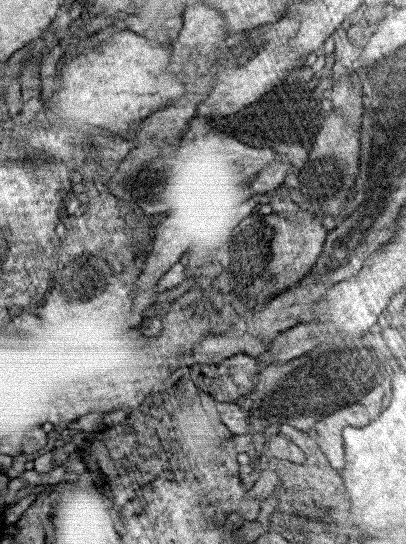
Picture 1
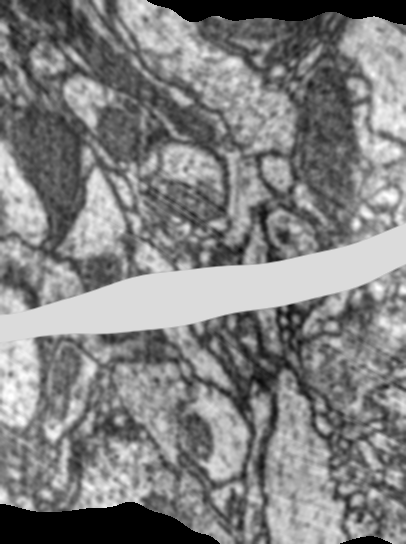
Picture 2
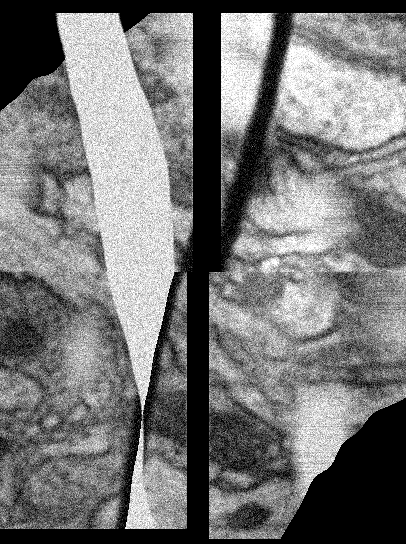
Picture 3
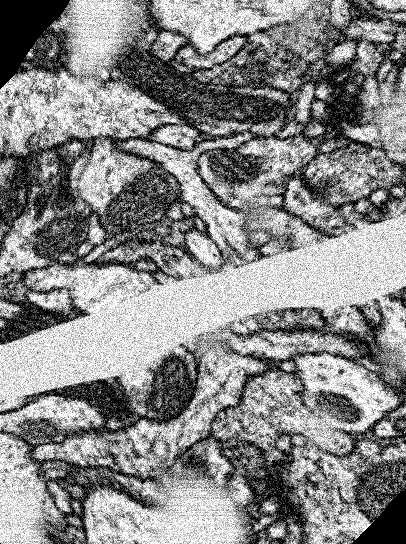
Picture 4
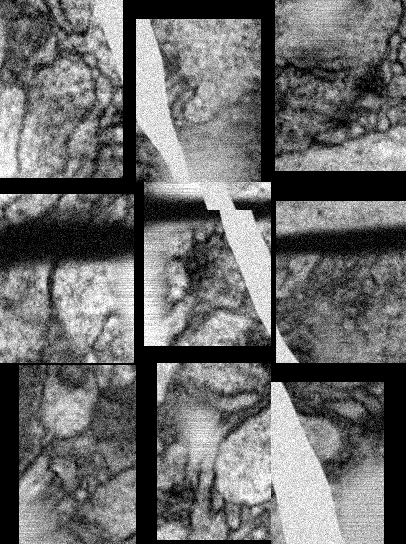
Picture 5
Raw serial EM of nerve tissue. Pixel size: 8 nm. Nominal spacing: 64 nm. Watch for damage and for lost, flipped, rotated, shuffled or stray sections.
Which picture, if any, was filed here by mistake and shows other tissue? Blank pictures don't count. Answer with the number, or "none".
none

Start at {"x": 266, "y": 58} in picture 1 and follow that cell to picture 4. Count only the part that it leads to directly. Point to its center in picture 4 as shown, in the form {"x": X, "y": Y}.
{"x": 43, "y": 421}

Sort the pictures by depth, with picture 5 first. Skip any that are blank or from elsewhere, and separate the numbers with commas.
5, 3, 1, 2, 4

